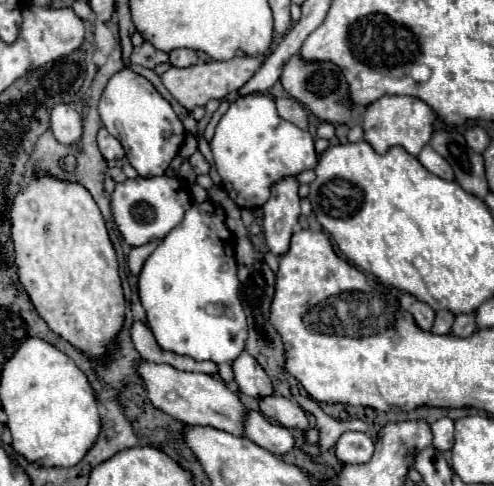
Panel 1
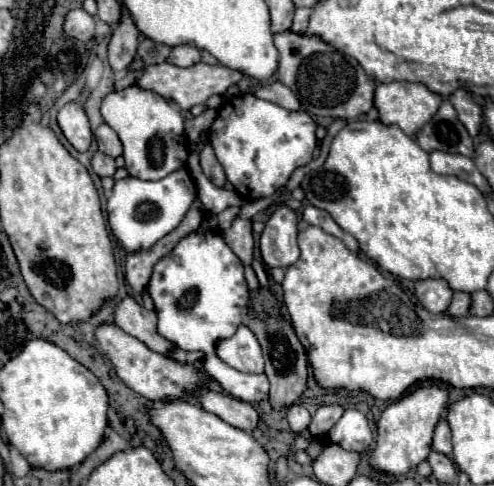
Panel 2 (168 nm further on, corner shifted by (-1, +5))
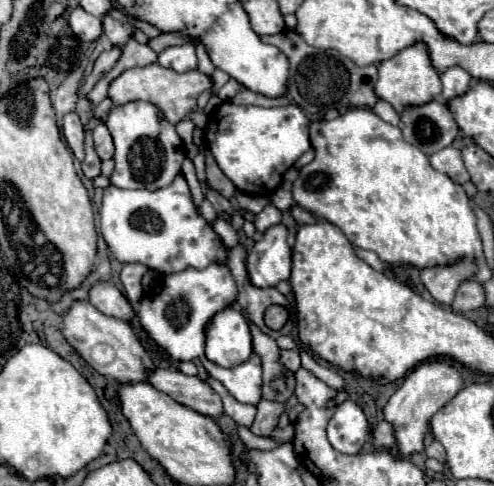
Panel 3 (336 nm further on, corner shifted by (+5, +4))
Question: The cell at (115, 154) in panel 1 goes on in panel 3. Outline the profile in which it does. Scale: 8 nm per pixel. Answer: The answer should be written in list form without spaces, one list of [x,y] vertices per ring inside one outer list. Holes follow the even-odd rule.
[[[99,122],[95,128],[93,128],[93,140],[95,140],[95,152],[99,154],[101,160],[109,160],[113,158],[113,138],[107,130],[107,126],[103,122]]]

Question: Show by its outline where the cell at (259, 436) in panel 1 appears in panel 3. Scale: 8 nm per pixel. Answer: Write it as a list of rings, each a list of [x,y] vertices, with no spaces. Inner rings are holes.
[[[155,368],[153,372],[149,372],[149,384],[199,414],[211,418],[223,416],[221,398],[209,388],[209,384],[205,384],[197,376],[185,376],[179,370]]]

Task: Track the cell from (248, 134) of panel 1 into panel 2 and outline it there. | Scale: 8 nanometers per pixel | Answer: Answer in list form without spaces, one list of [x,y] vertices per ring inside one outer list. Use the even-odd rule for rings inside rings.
[[[245,93],[233,97],[219,109],[209,129],[209,143],[225,169],[227,181],[243,199],[251,201],[275,195],[287,185],[297,167],[303,167],[313,159],[317,145],[315,129],[315,121],[305,111],[291,113],[271,101]]]

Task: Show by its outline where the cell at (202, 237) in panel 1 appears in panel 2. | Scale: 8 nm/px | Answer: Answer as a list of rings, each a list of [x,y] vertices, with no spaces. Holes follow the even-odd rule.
[[[191,233],[181,239],[177,247],[153,267],[149,295],[155,303],[155,313],[159,319],[157,331],[183,351],[201,351],[205,373],[213,377],[225,393],[251,405],[267,399],[269,383],[265,373],[241,373],[225,365],[215,355],[215,341],[231,337],[245,321],[249,299],[243,265],[239,257],[227,247],[221,233]]]

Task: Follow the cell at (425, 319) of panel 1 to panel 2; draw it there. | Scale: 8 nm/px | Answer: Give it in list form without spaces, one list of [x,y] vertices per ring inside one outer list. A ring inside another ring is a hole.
[[[421,279],[415,283],[415,295],[419,303],[431,313],[445,313],[453,291],[445,279]]]

